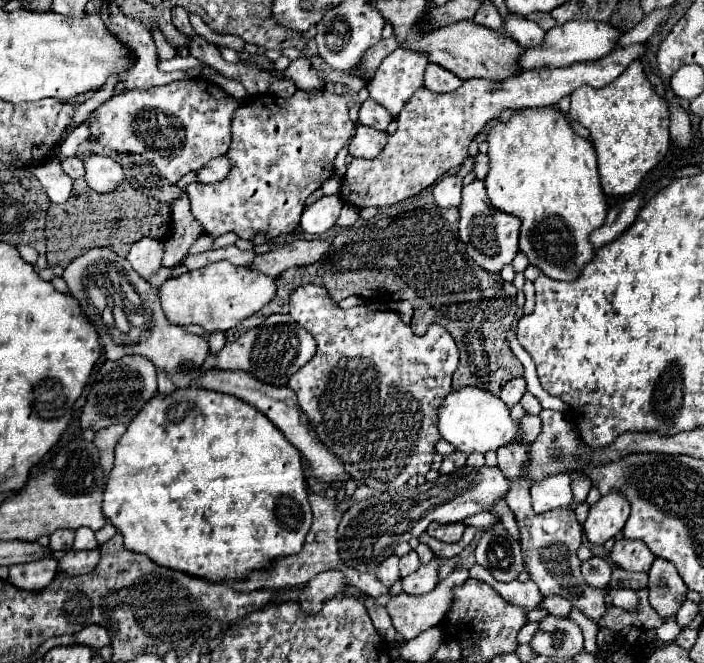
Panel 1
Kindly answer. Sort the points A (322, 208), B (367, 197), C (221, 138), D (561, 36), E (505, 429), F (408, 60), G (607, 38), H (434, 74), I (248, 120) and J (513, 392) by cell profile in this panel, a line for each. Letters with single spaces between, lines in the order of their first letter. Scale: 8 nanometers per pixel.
A
B
C
D G
E
F
H
I
J

